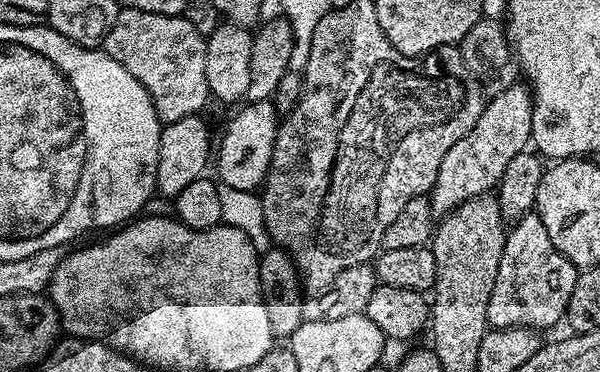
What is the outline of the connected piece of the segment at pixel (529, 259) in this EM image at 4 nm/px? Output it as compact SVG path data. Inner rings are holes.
M524 214L507 232L505 252L501 252L501 264L493 284L493 296L489 296L487 305L488 327L504 330L510 326L526 326L543 332L546 326L557 325L566 315L569 296L579 275L580 271L575 265L564 254L557 252L557 248L553 248L553 240L549 240L549 232L545 232L545 224L541 224L538 214Z

